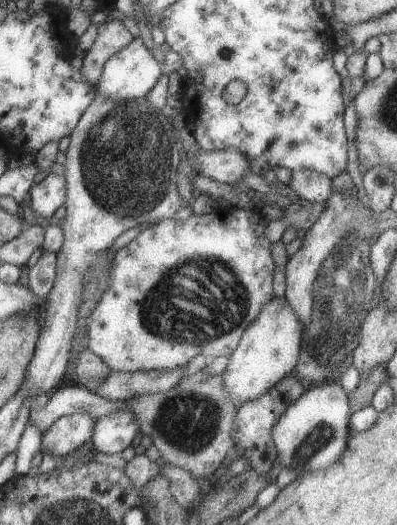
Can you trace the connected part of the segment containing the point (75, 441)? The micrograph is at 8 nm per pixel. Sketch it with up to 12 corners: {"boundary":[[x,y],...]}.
{"boundary":[[61,415],[41,433],[40,450],[67,456],[91,438],[95,421]]}

